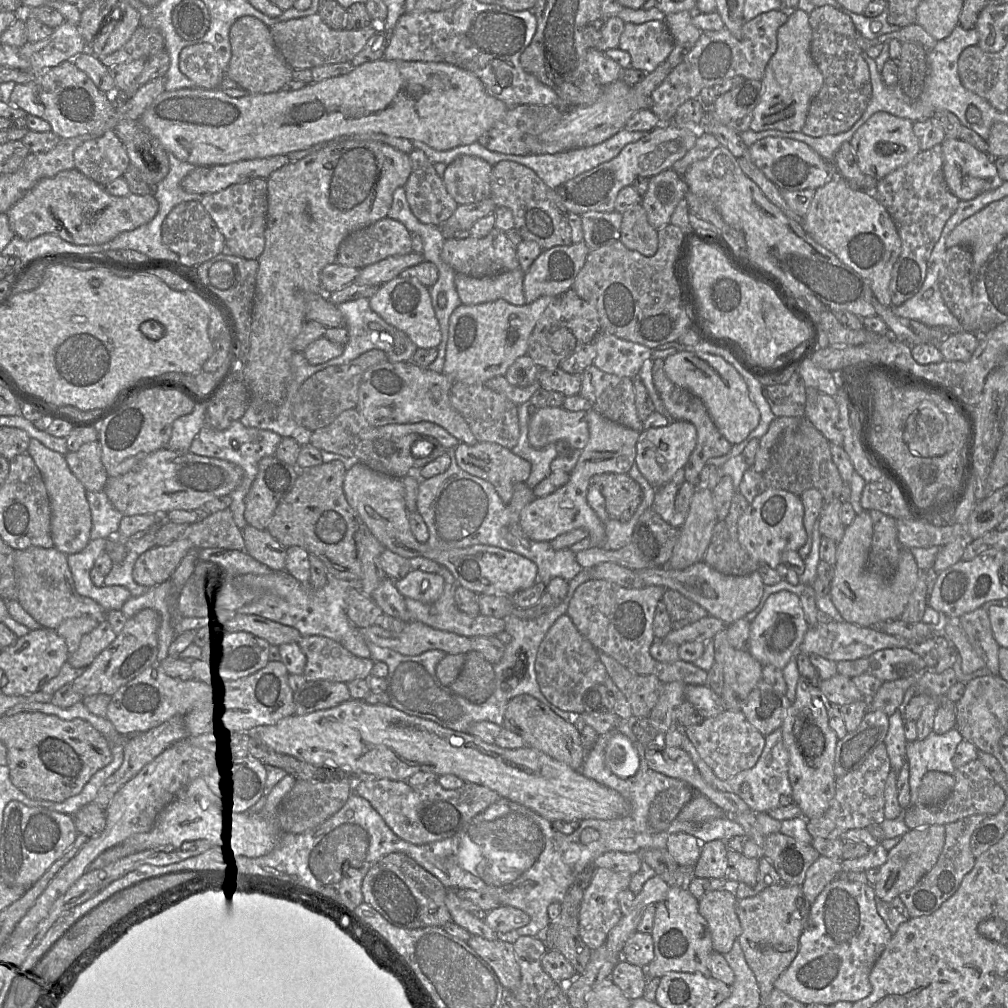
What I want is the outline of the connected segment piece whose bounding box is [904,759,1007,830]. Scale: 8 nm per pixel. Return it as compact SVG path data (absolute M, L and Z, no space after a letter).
M979 759L957 768L953 776L954 788L942 803L932 806L916 803L905 809L904 821L910 830L929 825L946 825L971 815L992 816L1003 807L1007 794Z

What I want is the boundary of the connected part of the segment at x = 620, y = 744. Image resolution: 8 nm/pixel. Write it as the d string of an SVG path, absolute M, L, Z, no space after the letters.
M614 732L610 737L605 748L604 762L606 767L621 779L635 775L640 766L636 747L620 732Z

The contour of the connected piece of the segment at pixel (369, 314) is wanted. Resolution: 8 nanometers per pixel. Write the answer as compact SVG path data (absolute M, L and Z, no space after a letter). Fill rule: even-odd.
M360 298L354 301L344 302L337 305L337 308L344 317L345 327L348 330L349 334L349 340L344 347L344 352L339 357L322 363L321 365L324 365L324 367L319 371L329 366L346 364L372 349L379 349L385 352L385 354L387 355L387 361L391 363L410 362L412 360L415 351L418 349L416 345L404 332L387 324L378 314L376 314L370 307L369 299ZM381 331L385 331L386 333L391 335L393 339L395 337L400 337L405 346L404 352L401 354L395 354L394 348L393 346L391 346L391 344L379 341L379 335Z

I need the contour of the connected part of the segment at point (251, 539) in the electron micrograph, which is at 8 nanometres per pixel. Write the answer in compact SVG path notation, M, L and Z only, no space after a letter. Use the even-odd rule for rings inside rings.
M251 526L242 529L245 553L252 559L267 566L272 571L284 571L286 549L284 549L266 530L257 530Z

